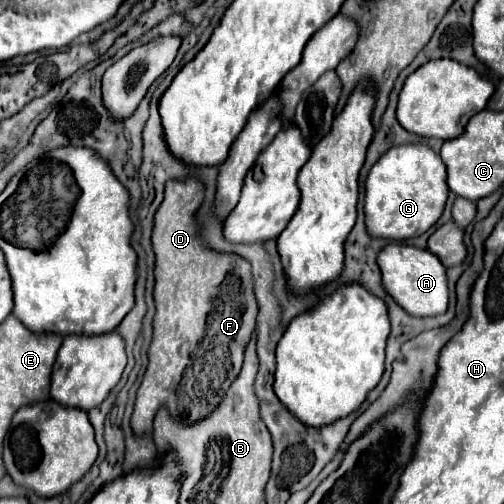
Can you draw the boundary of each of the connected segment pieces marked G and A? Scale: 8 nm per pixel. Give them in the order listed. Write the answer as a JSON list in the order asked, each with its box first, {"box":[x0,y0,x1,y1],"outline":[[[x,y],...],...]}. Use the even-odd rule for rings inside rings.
[{"box":[365,144,449,240],"outline":[[[425,144],[389,148],[371,168],[365,182],[367,232],[379,238],[407,240],[425,234],[443,214],[449,196],[445,164]]]},{"box":[379,244,449,316],"outline":[[[387,244],[383,252],[379,252],[379,268],[387,292],[411,316],[437,316],[447,310],[449,302],[447,272],[433,252],[407,244]]]}]

